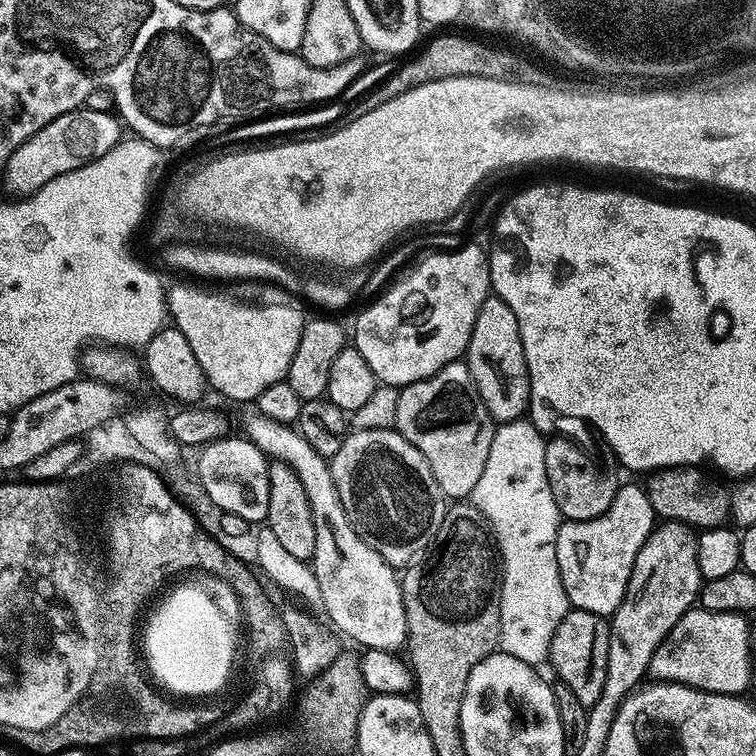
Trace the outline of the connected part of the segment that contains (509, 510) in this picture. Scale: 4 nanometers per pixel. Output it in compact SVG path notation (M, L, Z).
M528 418L497 423L486 467L482 469L482 478L478 478L478 486L474 486L470 497L471 503L492 525L492 535L502 561L499 651L533 666L540 666L543 660L545 663L549 659L548 651L552 646L554 632L570 611L556 553L556 539L562 517L554 502L554 494L550 494L550 482L546 482L546 440L540 437L540 431Z

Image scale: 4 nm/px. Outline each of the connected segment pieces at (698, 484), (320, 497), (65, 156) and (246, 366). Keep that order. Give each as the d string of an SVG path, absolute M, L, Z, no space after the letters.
M696 466L687 468L664 468L647 477L646 491L650 506L661 521L682 522L693 530L722 528L729 523L732 515L732 494L716 480Z
M250 412L242 426L243 435L252 444L271 461L284 463L281 465L288 467L302 482L315 526L314 556L310 563L318 579L321 607L331 622L363 649L401 651L408 635L401 581L392 565L354 531L334 485L329 461L318 454L293 425Z
M87 106L75 108L72 112L54 118L38 134L26 138L6 162L2 170L4 184L12 194L28 195L37 192L46 182L59 176L70 176L74 170L86 166L92 160L103 160L114 145L122 139L122 124L112 112L90 110Z
M190 283L194 284L167 289L166 312L175 328L186 334L211 391L221 392L228 400L252 402L266 386L287 377L304 329L306 313L302 309L292 304L247 304L224 292L211 292L199 288L199 283Z

